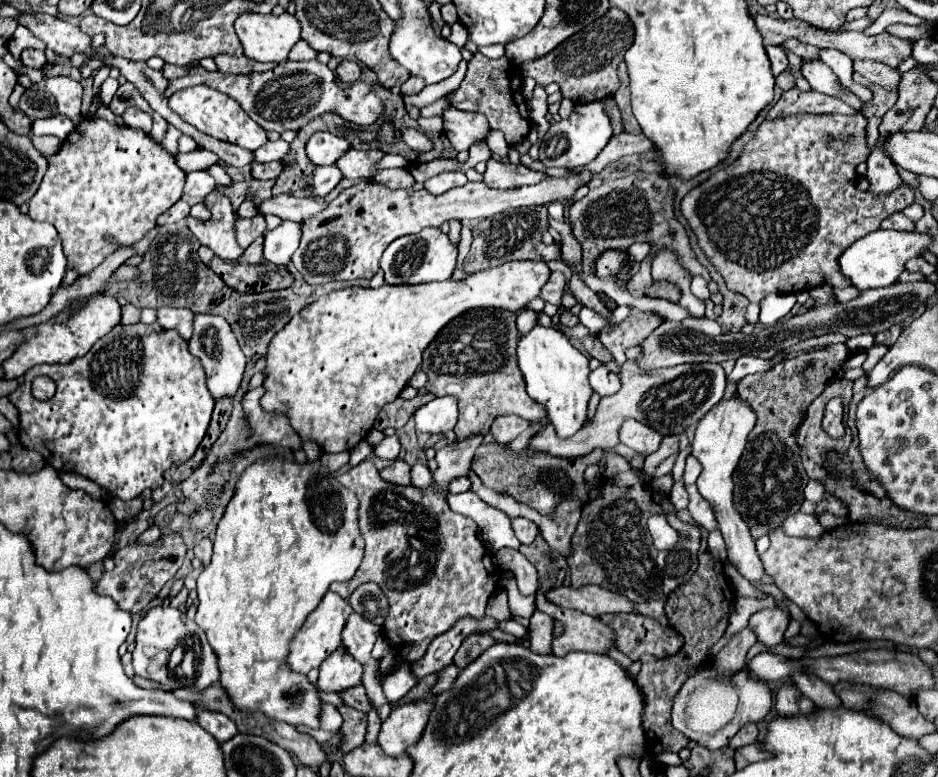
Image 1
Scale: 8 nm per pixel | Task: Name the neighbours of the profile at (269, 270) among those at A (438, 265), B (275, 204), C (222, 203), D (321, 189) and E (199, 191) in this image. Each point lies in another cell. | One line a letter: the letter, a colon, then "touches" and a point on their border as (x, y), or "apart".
A: apart
B: apart
C: touches (219, 255)
D: apart
E: apart

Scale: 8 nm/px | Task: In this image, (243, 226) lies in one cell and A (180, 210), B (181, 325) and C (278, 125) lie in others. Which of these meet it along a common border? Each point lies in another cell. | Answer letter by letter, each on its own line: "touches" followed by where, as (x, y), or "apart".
A: apart
B: apart
C: apart

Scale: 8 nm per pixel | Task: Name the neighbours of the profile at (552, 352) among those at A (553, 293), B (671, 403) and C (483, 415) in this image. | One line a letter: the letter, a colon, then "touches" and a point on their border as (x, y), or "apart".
A: apart
B: touches (561, 435)
C: touches (525, 382)

